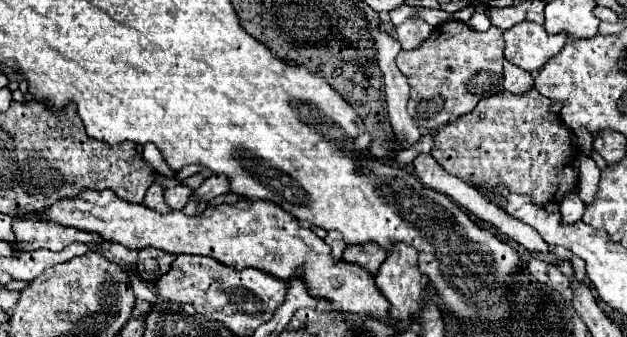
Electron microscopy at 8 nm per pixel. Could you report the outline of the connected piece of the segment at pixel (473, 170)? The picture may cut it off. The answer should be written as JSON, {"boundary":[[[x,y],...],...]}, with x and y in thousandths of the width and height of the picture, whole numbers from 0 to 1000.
{"boundary":[[[845,261],[845,267],[836,273],[836,279],[794,273],[794,279],[788,279],[788,285],[769,291],[769,297],[759,309],[759,320],[756,320],[753,332],[746,332],[743,344],[727,350],[721,368],[715,368],[715,374],[695,386],[695,398],[689,398],[689,404],[692,404],[692,433],[689,433],[689,451],[686,451],[686,457],[692,463],[692,475],[695,475],[711,510],[718,510],[718,516],[737,528],[740,540],[753,540],[753,546],[769,540],[769,546],[775,546],[775,552],[781,546],[781,558],[788,558],[788,552],[794,552],[794,546],[804,546],[804,552],[810,552],[810,558],[813,558],[817,570],[823,570],[823,576],[839,576],[839,582],[845,582],[845,588],[852,593],[852,605],[858,605],[858,611],[871,611],[874,599],[893,599],[893,593],[900,588],[900,576],[906,576],[906,570],[922,546],[925,510],[919,516],[919,445],[922,445],[919,404],[915,404],[915,392],[912,392],[900,362],[887,356],[887,350],[877,338],[877,297],[868,291],[855,261]]]}

